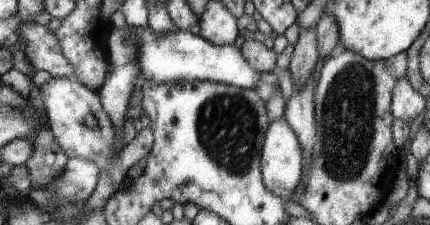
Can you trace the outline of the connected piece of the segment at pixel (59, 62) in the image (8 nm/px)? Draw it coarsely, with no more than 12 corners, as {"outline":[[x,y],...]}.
{"outline":[[23,21],[19,36],[39,71],[79,82],[56,31]]}

